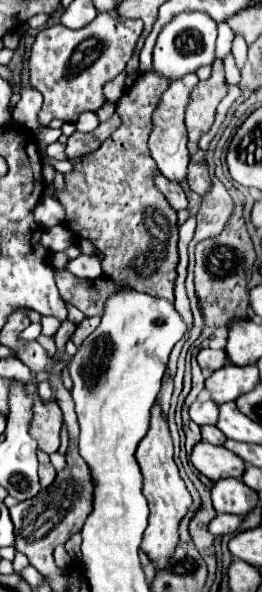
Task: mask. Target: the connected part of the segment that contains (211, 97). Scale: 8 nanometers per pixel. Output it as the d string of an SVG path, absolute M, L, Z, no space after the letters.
M213 61L213 73L207 81L199 81L197 89L191 93L191 103L185 115L187 131L189 131L189 151L197 151L199 137L209 131L215 119L215 109L219 101L225 97L225 75L223 75L223 63Z

